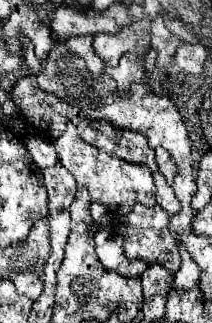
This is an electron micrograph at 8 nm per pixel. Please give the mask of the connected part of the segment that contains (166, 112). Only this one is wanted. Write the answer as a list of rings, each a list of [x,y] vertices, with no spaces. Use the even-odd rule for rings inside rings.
[[[22,34],[20,42],[22,42],[22,50],[24,50],[24,60],[30,66],[32,74],[38,76],[40,88],[44,88],[50,94],[56,94],[60,100],[64,100],[64,102],[68,102],[68,104],[72,104],[72,106],[76,106],[80,110],[84,108],[84,114],[88,118],[92,118],[92,120],[106,120],[106,122],[110,122],[114,126],[120,126],[120,128],[126,128],[126,130],[136,130],[136,132],[144,134],[150,140],[152,148],[164,146],[172,154],[172,158],[176,160],[176,166],[178,166],[178,174],[174,178],[172,188],[174,188],[176,198],[182,204],[182,212],[172,216],[170,230],[172,230],[174,236],[192,234],[192,218],[196,216],[196,212],[192,210],[190,200],[196,194],[196,182],[194,182],[194,174],[192,174],[194,170],[192,170],[190,140],[188,140],[188,132],[186,132],[186,126],[182,122],[182,116],[178,112],[178,106],[168,96],[156,94],[146,84],[136,84],[134,88],[130,88],[128,96],[122,98],[116,92],[114,80],[106,81],[106,72],[102,72],[98,78],[92,78],[92,74],[88,72],[84,60],[80,56],[72,54],[70,50],[68,50],[68,58],[66,56],[56,56],[56,54],[64,54],[64,46],[56,46],[56,42],[54,42],[48,58],[46,60],[38,60],[34,50],[32,50],[32,44],[28,42],[28,36]],[[66,62],[68,62],[68,66],[64,66]]]

